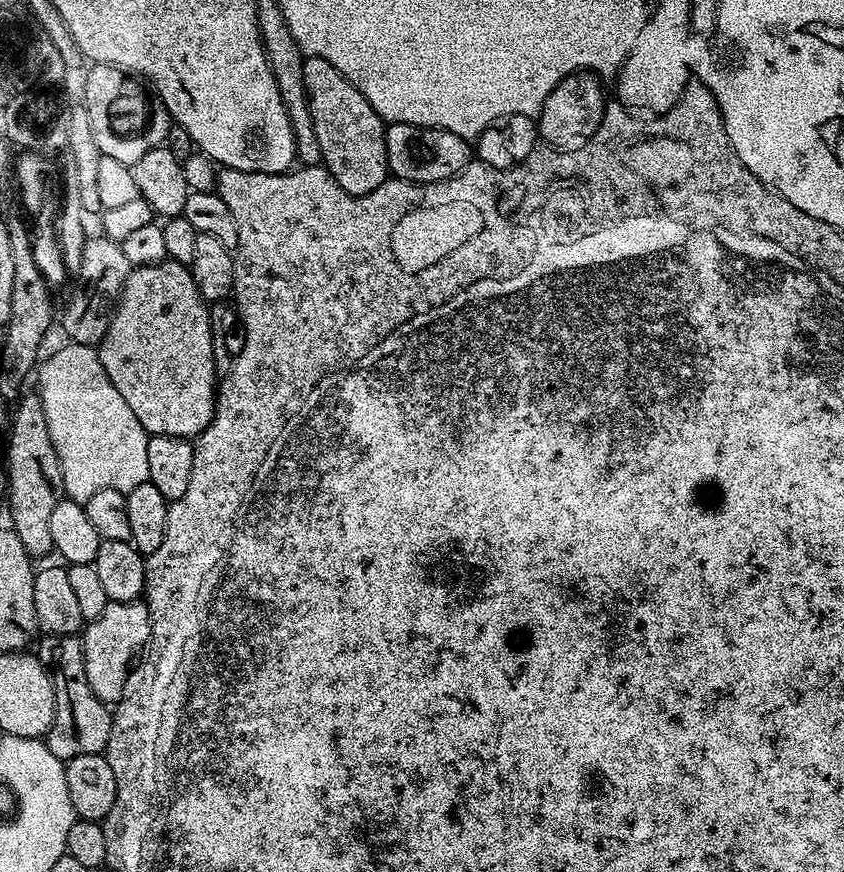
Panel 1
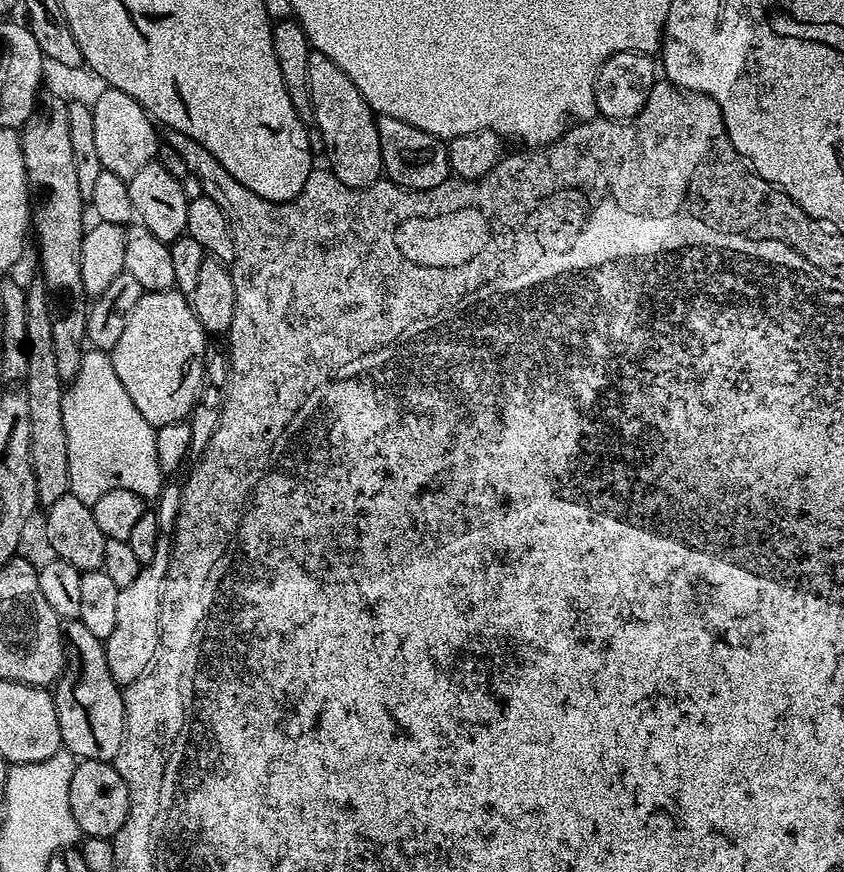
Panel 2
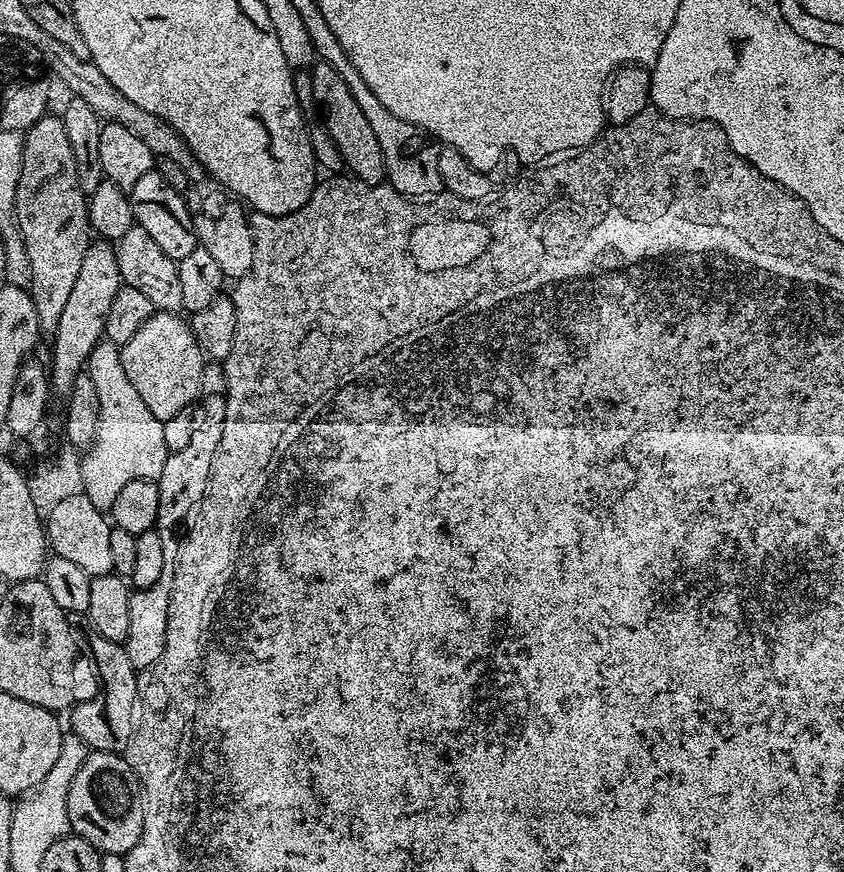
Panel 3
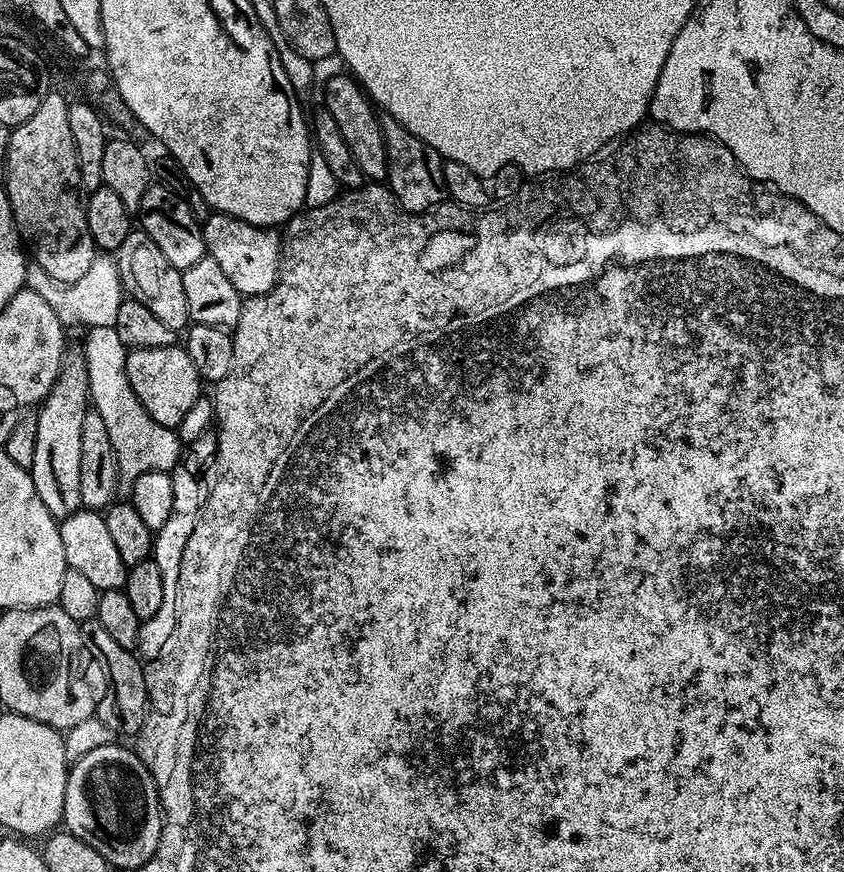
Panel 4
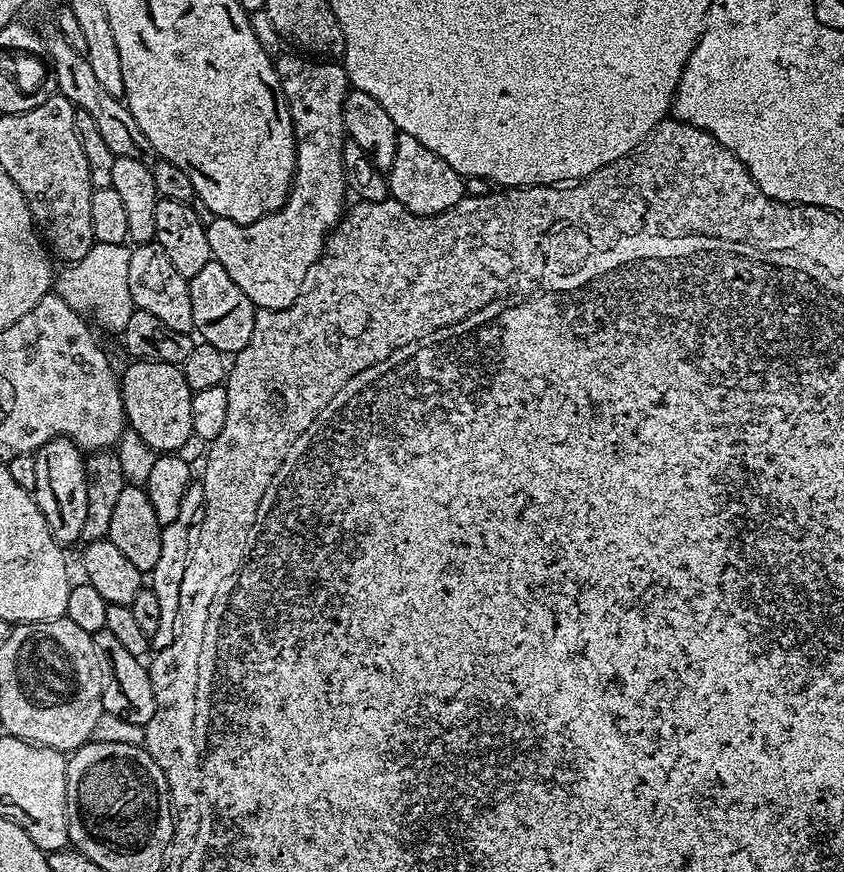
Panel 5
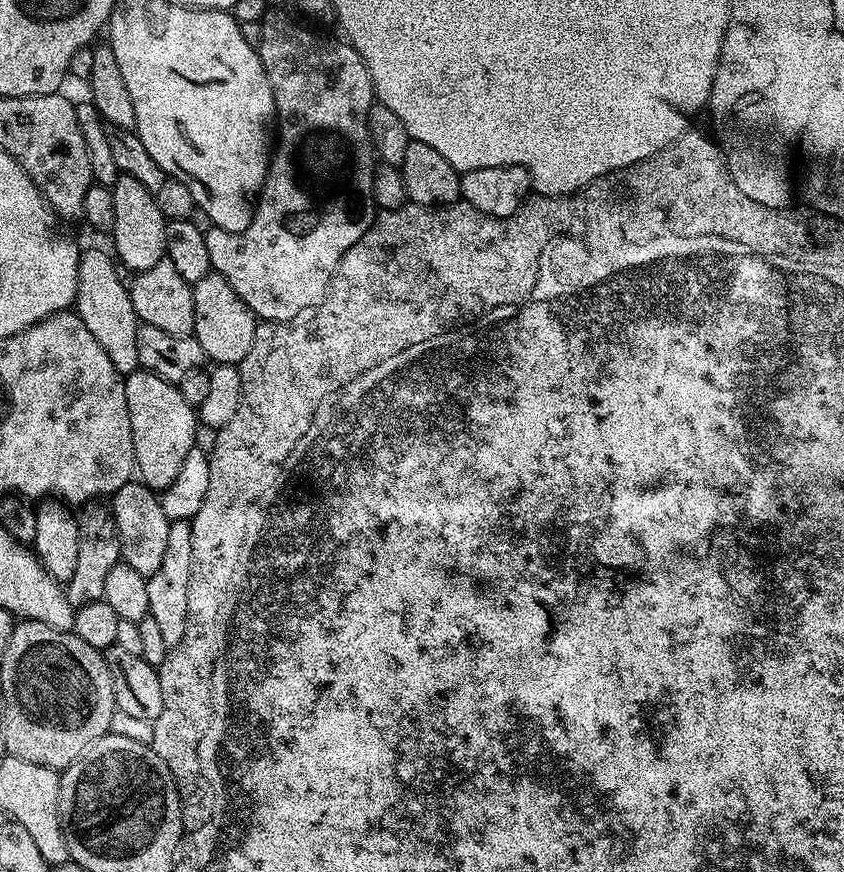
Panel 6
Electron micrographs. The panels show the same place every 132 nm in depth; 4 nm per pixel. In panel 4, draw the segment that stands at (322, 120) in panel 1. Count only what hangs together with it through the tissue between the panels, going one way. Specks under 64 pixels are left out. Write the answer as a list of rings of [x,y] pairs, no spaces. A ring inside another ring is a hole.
[[[351,75],[332,76],[324,84],[323,107],[328,109],[330,118],[338,122],[338,130],[345,139],[352,155],[352,162],[356,163],[362,175],[372,182],[384,182],[388,178],[388,159],[384,135],[380,129],[380,116],[368,93],[356,83]]]

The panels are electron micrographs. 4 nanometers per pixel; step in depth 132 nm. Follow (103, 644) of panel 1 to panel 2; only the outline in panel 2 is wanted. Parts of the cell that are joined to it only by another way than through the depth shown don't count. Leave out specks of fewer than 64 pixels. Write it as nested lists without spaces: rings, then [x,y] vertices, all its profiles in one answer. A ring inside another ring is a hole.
[[[157,547],[154,558],[149,564],[141,567],[138,578],[130,582],[130,586],[120,589],[118,594],[118,611],[114,634],[104,641],[106,650],[106,666],[110,666],[110,674],[114,682],[126,686],[134,682],[152,665],[156,651],[160,645],[160,607],[162,606],[162,590],[164,579],[168,577],[169,549]]]

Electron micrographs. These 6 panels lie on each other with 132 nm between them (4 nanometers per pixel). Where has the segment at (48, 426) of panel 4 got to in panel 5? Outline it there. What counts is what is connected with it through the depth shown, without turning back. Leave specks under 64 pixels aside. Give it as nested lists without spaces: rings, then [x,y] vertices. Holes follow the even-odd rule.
[[[56,436],[42,445],[34,455],[36,505],[42,518],[46,518],[57,544],[69,546],[81,539],[82,526],[86,526],[85,453],[72,440]]]

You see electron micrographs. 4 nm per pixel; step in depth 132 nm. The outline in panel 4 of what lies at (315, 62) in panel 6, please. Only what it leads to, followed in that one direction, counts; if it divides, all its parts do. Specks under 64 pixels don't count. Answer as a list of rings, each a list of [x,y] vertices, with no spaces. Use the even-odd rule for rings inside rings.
[[[213,211],[203,217],[202,227],[204,230],[204,251],[206,255],[214,258],[214,262],[218,262],[218,267],[226,274],[226,278],[230,278],[230,283],[234,285],[234,290],[238,290],[241,297],[261,296],[276,285],[277,280],[280,279],[282,267],[282,240],[275,231],[247,224],[238,218],[227,216],[225,212],[218,211]]]

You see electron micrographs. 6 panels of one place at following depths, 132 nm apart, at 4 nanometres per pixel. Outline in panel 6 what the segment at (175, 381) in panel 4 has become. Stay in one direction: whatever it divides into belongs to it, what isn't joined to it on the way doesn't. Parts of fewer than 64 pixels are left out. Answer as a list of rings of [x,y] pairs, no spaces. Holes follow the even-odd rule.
[[[137,370],[124,376],[126,390],[126,410],[130,410],[130,430],[134,434],[134,454],[136,472],[142,483],[153,490],[168,488],[182,468],[182,458],[196,447],[196,429],[198,427],[197,409],[186,398],[182,398],[179,387],[173,381],[163,380],[158,374]]]

